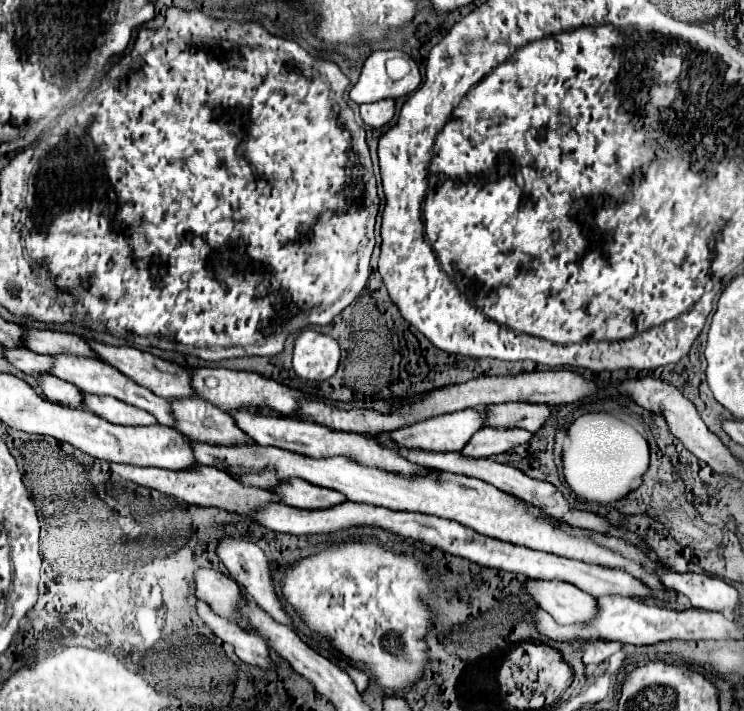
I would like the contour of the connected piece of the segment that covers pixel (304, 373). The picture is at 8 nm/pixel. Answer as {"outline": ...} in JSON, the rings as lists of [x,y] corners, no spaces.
{"outline":[[[304,330],[294,344],[294,372],[304,380],[328,380],[340,362],[340,346],[330,336]]]}

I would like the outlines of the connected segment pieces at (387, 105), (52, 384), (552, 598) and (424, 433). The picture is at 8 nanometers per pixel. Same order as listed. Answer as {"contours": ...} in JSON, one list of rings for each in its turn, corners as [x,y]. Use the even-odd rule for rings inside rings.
{"contours":[[[[386,98],[386,100],[362,104],[360,106],[360,116],[362,116],[362,120],[366,124],[370,124],[374,128],[380,128],[380,126],[384,126],[384,124],[388,124],[392,120],[394,108],[396,108],[396,102]]],[[[56,376],[38,378],[38,382],[40,382],[46,398],[48,398],[50,402],[54,402],[54,404],[70,406],[70,408],[80,408],[80,406],[84,404],[82,392],[80,392],[76,386],[64,382],[64,380],[56,378]]],[[[528,580],[522,592],[560,624],[590,622],[596,616],[596,600],[562,580]]],[[[468,408],[468,410],[460,410],[460,412],[452,412],[452,414],[442,414],[436,418],[428,418],[424,422],[418,424],[410,424],[410,426],[402,426],[394,432],[390,432],[392,442],[396,442],[402,448],[408,450],[434,450],[434,452],[460,452],[466,442],[472,438],[472,434],[476,430],[480,430],[484,426],[484,412],[480,408]]]]}

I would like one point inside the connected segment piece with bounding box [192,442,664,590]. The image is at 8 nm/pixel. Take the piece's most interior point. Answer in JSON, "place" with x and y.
{"place":[471,502]}

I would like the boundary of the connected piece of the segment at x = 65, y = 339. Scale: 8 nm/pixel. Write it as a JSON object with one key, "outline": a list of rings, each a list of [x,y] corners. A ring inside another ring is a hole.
{"outline":[[[28,330],[28,348],[38,354],[58,356],[58,354],[74,354],[84,358],[98,358],[98,354],[90,348],[86,340],[74,334],[52,332],[52,330]]]}

